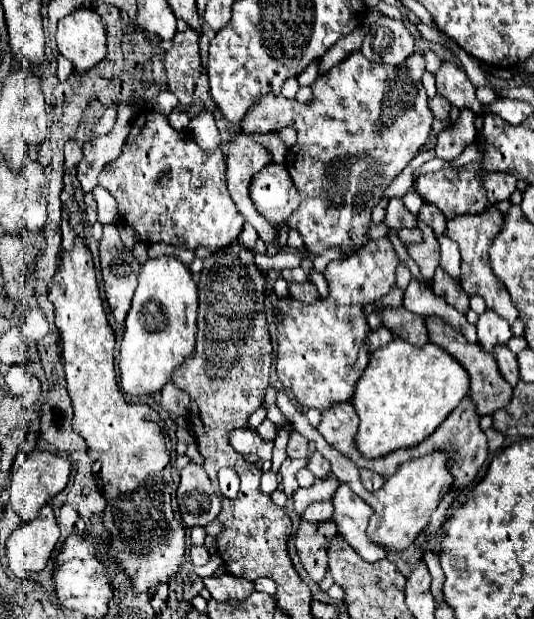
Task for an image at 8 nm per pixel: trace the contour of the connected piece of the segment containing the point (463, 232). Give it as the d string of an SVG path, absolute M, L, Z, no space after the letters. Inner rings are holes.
M488 209L480 215L458 215L456 219L448 221L448 227L446 227L446 235L458 243L460 253L462 253L460 283L462 283L464 291L468 295L484 297L484 301L490 309L494 309L498 315L502 315L508 323L514 323L518 319L518 309L514 309L514 303L510 299L510 293L504 287L504 283L494 275L494 271L490 267L490 257L488 257L490 243L494 241L494 235L498 235L498 231L502 231L502 215L496 209Z

